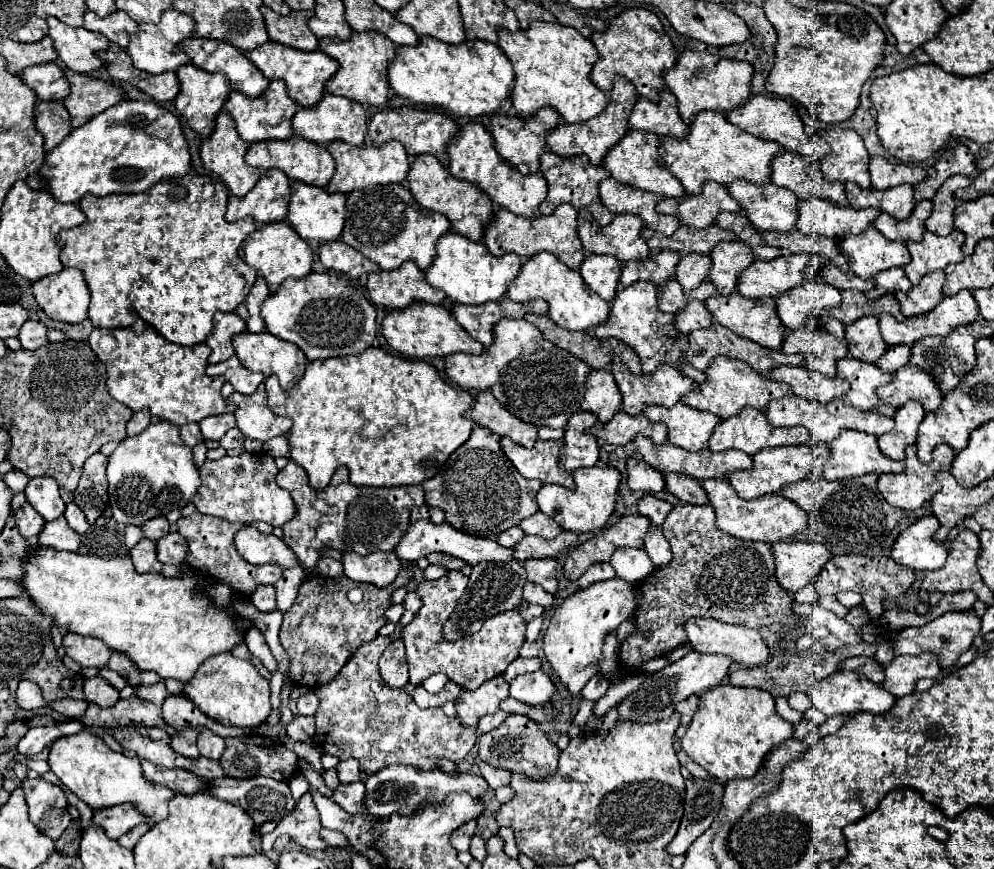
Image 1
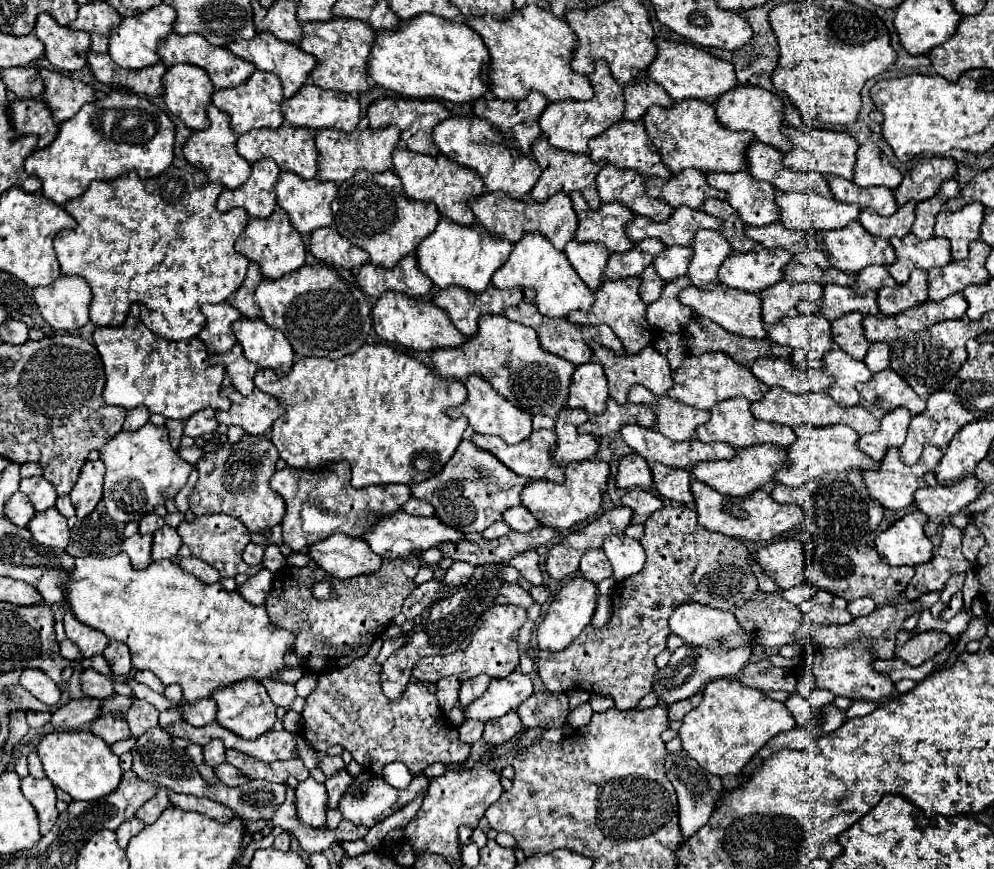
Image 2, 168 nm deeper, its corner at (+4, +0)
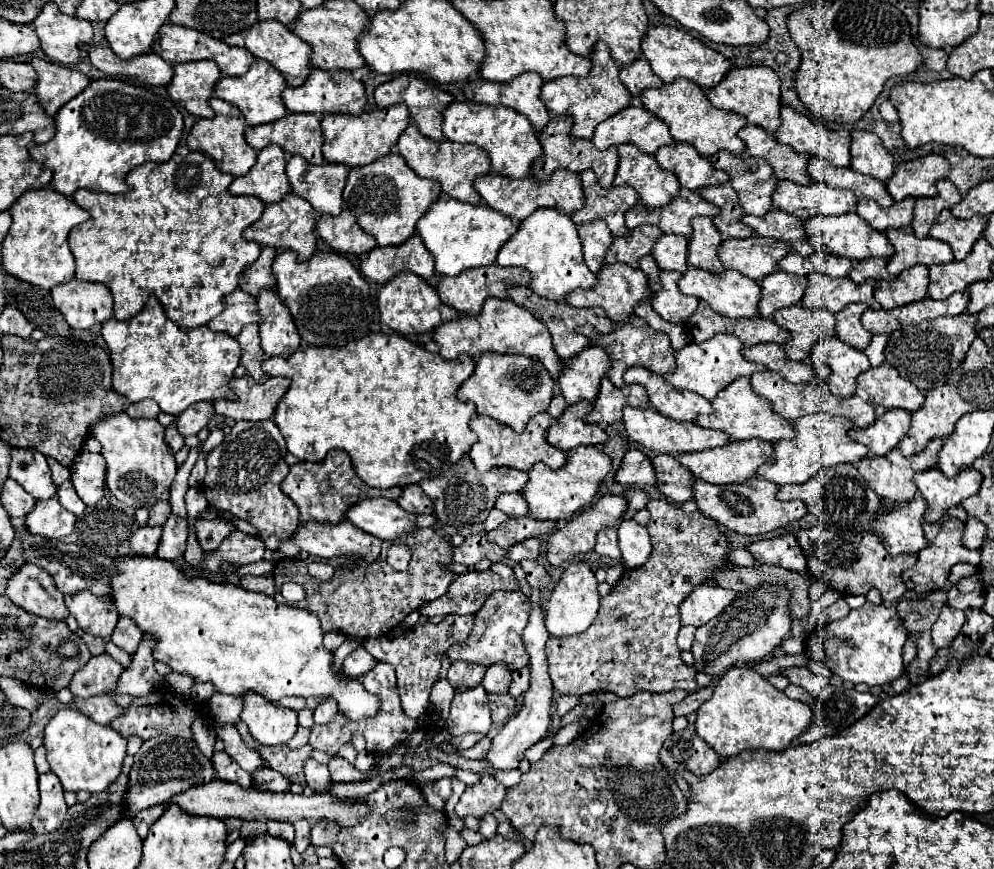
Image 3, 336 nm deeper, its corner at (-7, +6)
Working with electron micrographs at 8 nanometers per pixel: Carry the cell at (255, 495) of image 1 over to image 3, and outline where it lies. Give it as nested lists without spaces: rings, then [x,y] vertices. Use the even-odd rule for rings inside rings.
[[[271,419],[235,421],[225,439],[209,451],[207,475],[201,485],[201,491],[211,507],[217,511],[231,511],[233,515],[251,523],[265,547],[271,551],[275,551],[281,539],[287,539],[299,525],[299,511],[295,503],[279,489],[279,483],[289,473],[285,455],[285,439]]]

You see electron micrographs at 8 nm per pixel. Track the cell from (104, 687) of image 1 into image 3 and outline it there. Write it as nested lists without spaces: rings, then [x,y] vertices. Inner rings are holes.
[[[107,653],[91,657],[89,663],[73,675],[69,683],[69,691],[75,697],[93,697],[93,695],[111,693],[115,691],[115,683],[123,673],[123,669],[125,667],[119,665]]]

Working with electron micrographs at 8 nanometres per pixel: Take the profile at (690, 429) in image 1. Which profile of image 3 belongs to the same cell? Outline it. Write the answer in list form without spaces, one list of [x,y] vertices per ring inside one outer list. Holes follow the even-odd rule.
[[[631,367],[625,371],[623,375],[625,383],[639,383],[647,389],[649,395],[649,403],[663,415],[687,423],[687,421],[695,421],[697,415],[701,413],[711,413],[713,407],[711,403],[693,393],[693,391],[681,391],[671,387],[669,383],[665,383],[663,377],[643,369],[643,367]]]

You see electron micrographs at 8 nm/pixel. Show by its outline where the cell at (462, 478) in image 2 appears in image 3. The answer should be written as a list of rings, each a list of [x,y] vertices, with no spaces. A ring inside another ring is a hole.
[[[463,455],[453,467],[449,467],[449,471],[445,471],[443,475],[439,475],[435,479],[421,481],[419,487],[431,497],[437,519],[443,525],[453,525],[455,529],[463,531],[465,527],[481,525],[483,519],[487,517],[487,513],[493,509],[495,499],[501,493],[521,491],[523,485],[527,483],[527,479],[529,479],[527,473],[515,471],[515,469],[507,469],[507,467],[497,467],[495,471],[479,473],[479,471],[475,471],[471,459],[467,459],[467,455]]]

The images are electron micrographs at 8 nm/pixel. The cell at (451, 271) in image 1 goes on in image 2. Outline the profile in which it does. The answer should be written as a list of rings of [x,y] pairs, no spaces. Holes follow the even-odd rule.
[[[440,219],[434,233],[430,233],[430,237],[426,237],[418,245],[416,259],[418,259],[418,269],[426,277],[430,277],[438,289],[462,287],[472,293],[482,293],[492,285],[492,275],[504,265],[504,261],[508,261],[510,251],[512,245],[508,241],[494,239],[478,223],[464,227],[448,219]]]

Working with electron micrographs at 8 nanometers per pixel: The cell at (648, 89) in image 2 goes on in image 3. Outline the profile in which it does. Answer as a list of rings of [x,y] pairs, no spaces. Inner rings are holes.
[[[645,57],[635,59],[635,63],[629,63],[621,69],[621,83],[629,89],[633,97],[639,97],[639,93],[647,87],[661,87],[663,81],[651,71]]]

